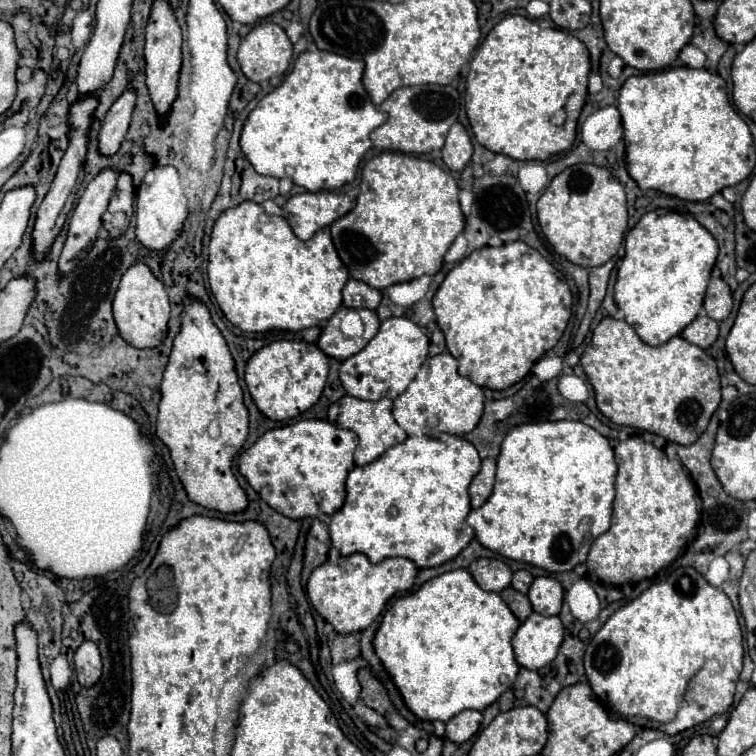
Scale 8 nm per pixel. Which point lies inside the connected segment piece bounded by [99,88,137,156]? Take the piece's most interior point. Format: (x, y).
(116, 123)

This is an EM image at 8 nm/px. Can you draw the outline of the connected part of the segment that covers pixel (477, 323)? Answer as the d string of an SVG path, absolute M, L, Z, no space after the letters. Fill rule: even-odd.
M523 242L473 250L445 276L433 298L437 324L447 338L449 352L459 360L461 376L491 390L509 388L529 374L531 366L563 336L571 306L567 282Z

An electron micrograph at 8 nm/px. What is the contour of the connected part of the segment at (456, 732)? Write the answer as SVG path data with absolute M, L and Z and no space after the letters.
M463 710L461 714L453 716L447 722L447 738L461 744L465 740L469 740L471 736L475 736L481 728L483 722L483 714L477 710Z

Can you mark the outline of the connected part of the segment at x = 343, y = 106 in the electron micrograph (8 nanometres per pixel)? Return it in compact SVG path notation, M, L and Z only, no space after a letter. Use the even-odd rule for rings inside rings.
M315 50L299 54L285 80L273 92L263 96L245 120L239 146L251 166L265 176L291 178L297 186L303 186L309 192L333 190L351 182L357 176L365 152L371 148L371 130L387 120L385 112L377 110L361 84L363 68L365 64L361 60L351 60L335 52Z

